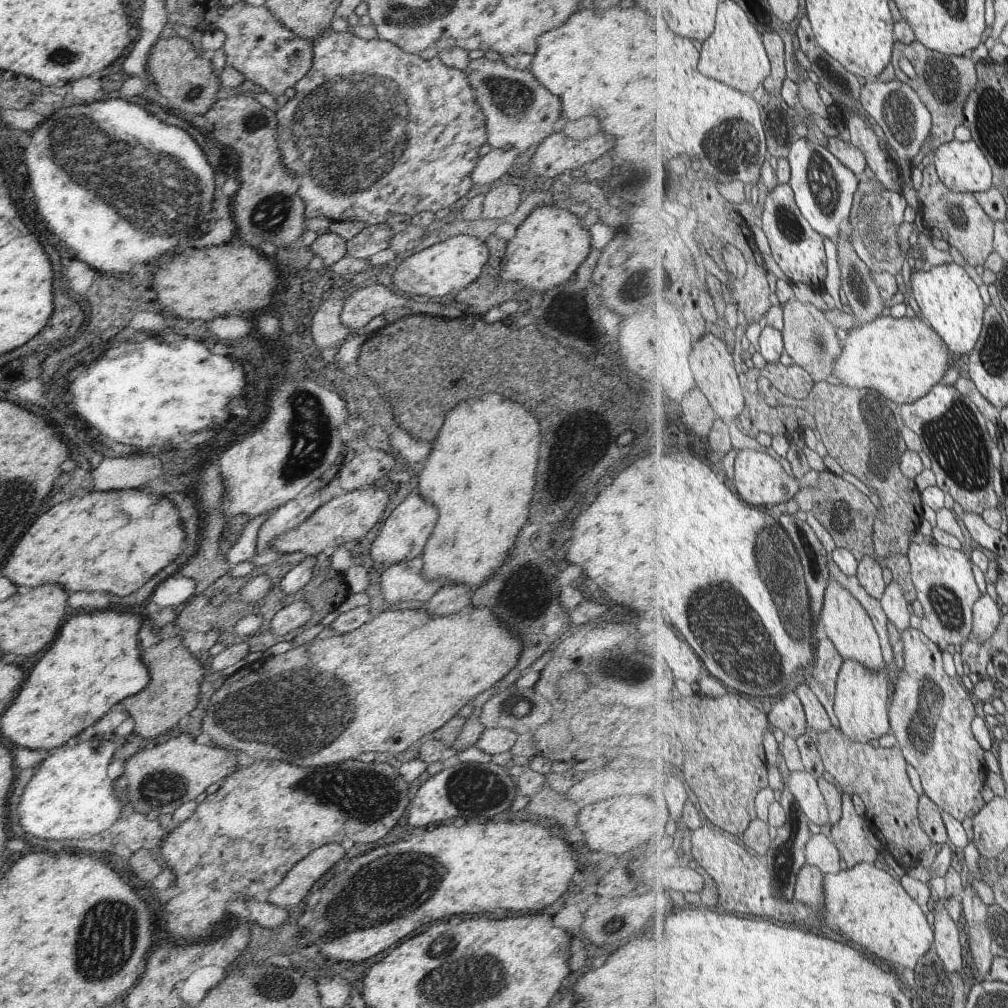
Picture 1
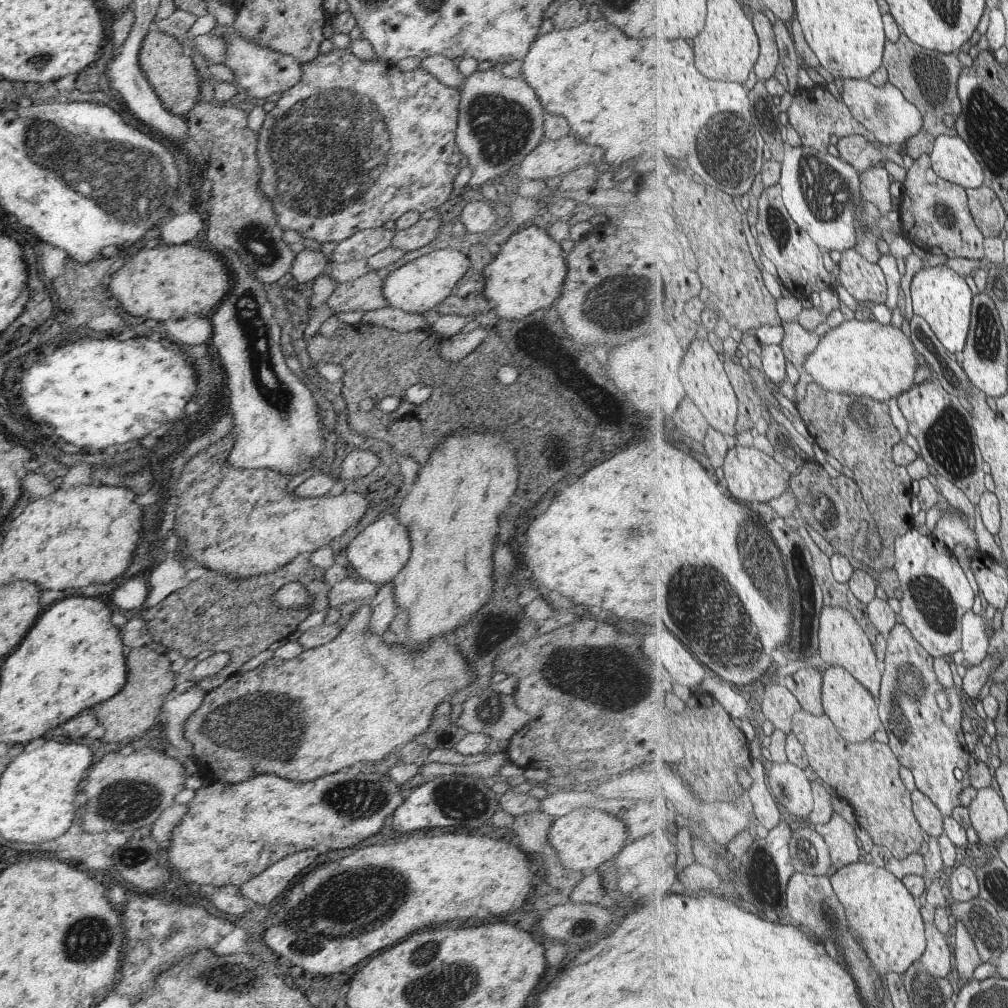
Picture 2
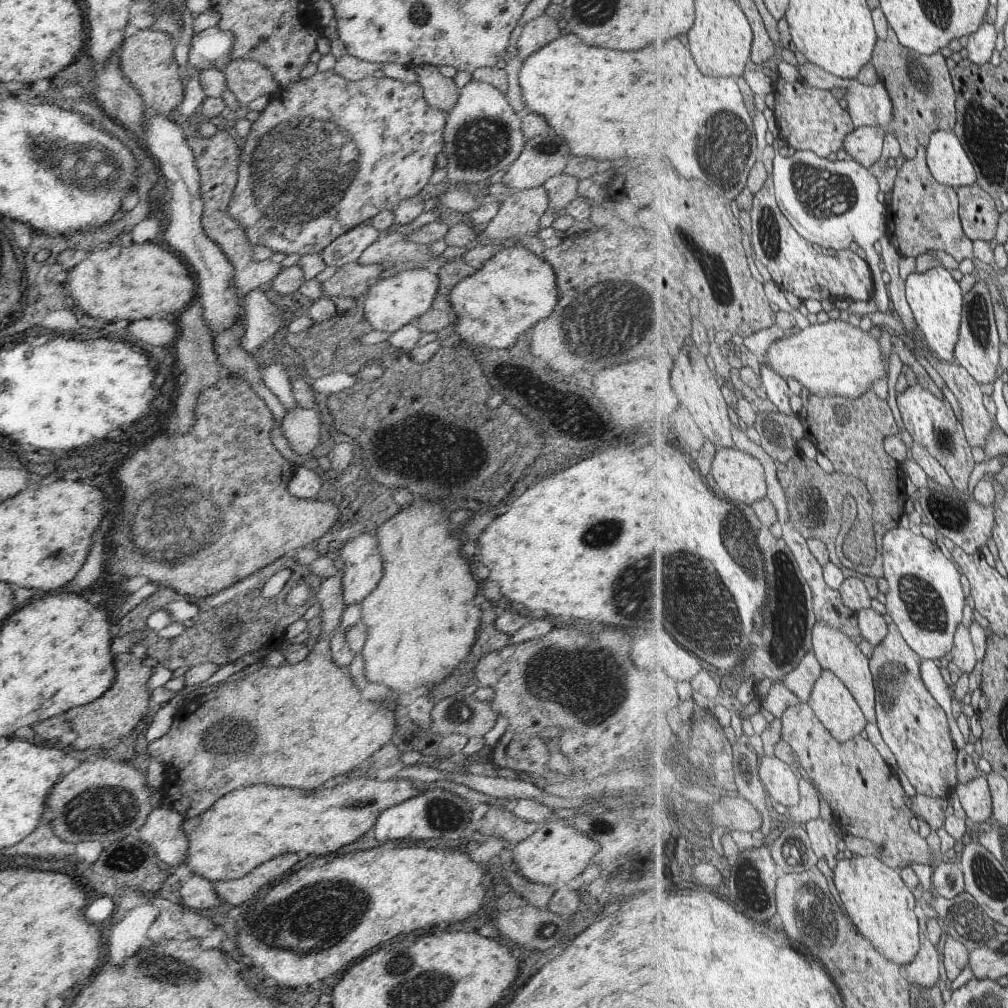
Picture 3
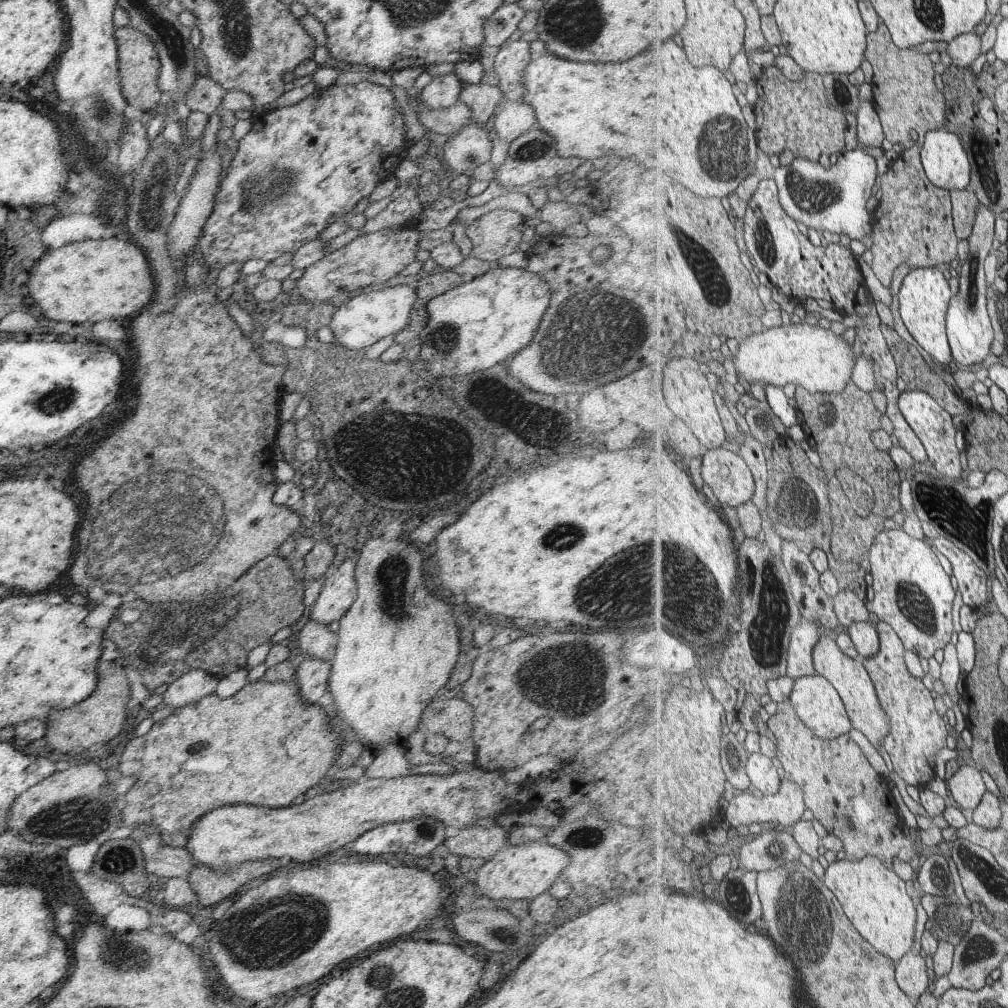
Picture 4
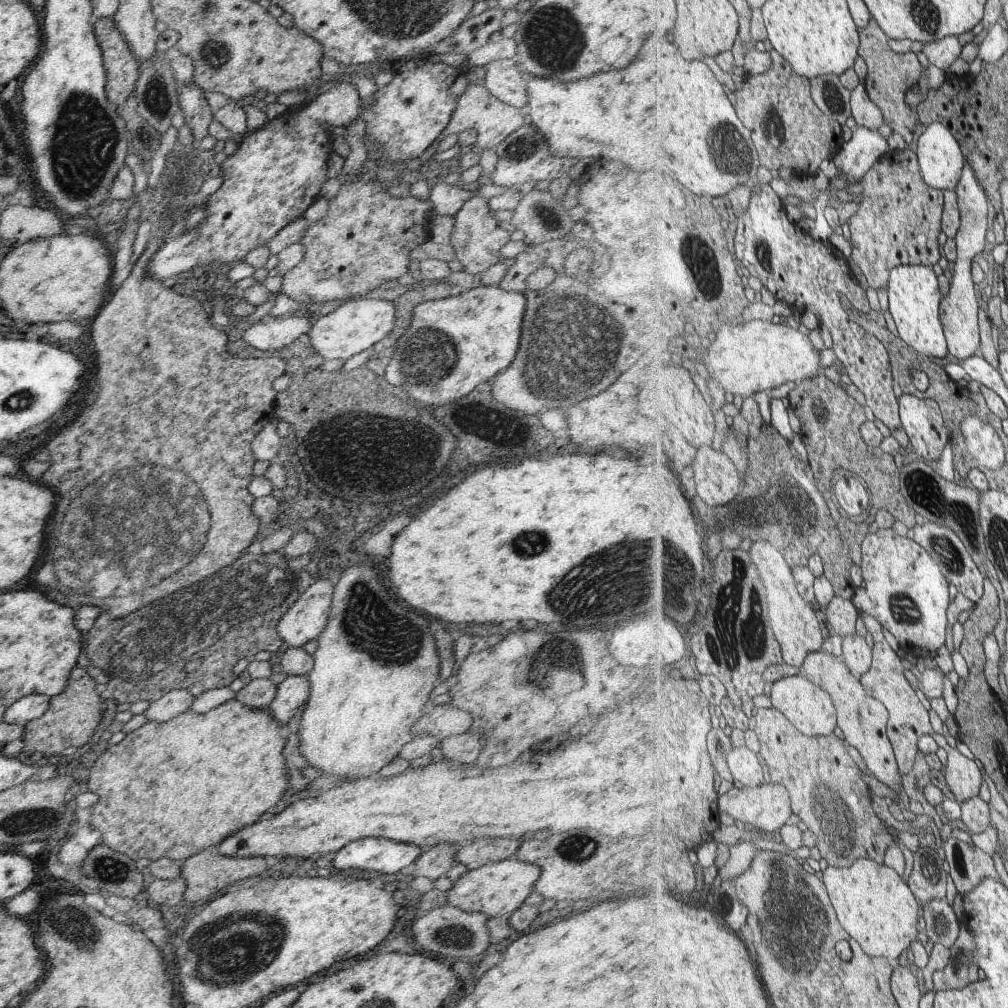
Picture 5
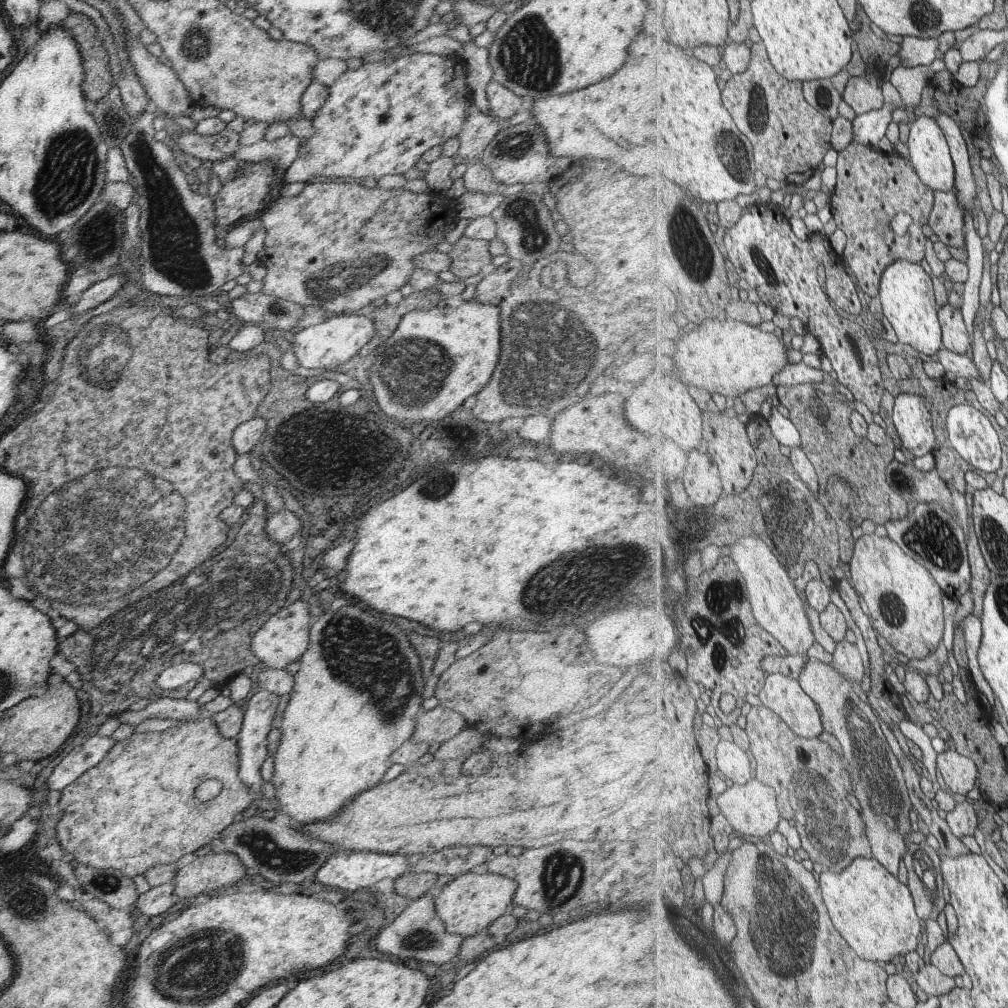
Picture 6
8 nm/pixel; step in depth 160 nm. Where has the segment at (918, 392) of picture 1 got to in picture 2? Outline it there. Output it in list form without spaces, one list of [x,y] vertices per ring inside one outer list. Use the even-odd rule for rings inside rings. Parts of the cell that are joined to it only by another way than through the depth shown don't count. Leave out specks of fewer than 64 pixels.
[[[856,317],[821,336],[817,350],[807,358],[802,374],[805,378],[809,374],[813,380],[807,381],[823,388],[837,390],[851,398],[869,397],[882,403],[891,398],[898,399],[903,392],[914,388],[917,370],[919,352],[904,326],[897,328],[881,324],[872,317],[870,320]]]

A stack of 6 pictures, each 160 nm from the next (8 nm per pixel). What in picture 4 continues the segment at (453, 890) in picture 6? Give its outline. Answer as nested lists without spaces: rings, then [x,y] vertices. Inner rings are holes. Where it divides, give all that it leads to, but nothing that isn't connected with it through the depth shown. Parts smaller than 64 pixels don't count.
[[[541,840],[530,841],[519,845],[511,845],[502,848],[493,856],[486,858],[485,863],[479,868],[477,878],[473,885],[478,887],[477,893],[481,897],[487,897],[495,904],[499,899],[533,901],[539,894],[545,893],[553,883],[559,880],[562,871],[570,864],[570,857],[559,847],[549,845]]]

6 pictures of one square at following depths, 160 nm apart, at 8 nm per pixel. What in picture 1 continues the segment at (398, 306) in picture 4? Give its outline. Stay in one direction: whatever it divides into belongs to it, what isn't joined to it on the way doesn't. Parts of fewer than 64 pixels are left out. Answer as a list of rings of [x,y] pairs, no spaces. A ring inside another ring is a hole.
[[[467,234],[448,237],[401,260],[391,273],[391,284],[405,294],[425,296],[426,300],[457,294],[481,274],[487,259],[488,248],[484,240]]]

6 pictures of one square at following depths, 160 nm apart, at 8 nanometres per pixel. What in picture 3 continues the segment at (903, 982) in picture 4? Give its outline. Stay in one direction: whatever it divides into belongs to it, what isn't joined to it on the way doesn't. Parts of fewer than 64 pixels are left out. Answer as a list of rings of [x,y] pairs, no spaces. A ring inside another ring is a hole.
[[[927,932],[921,933],[921,948],[916,959],[904,967],[905,974],[911,983],[925,987],[932,987],[941,978],[941,954],[937,945],[929,940]]]

